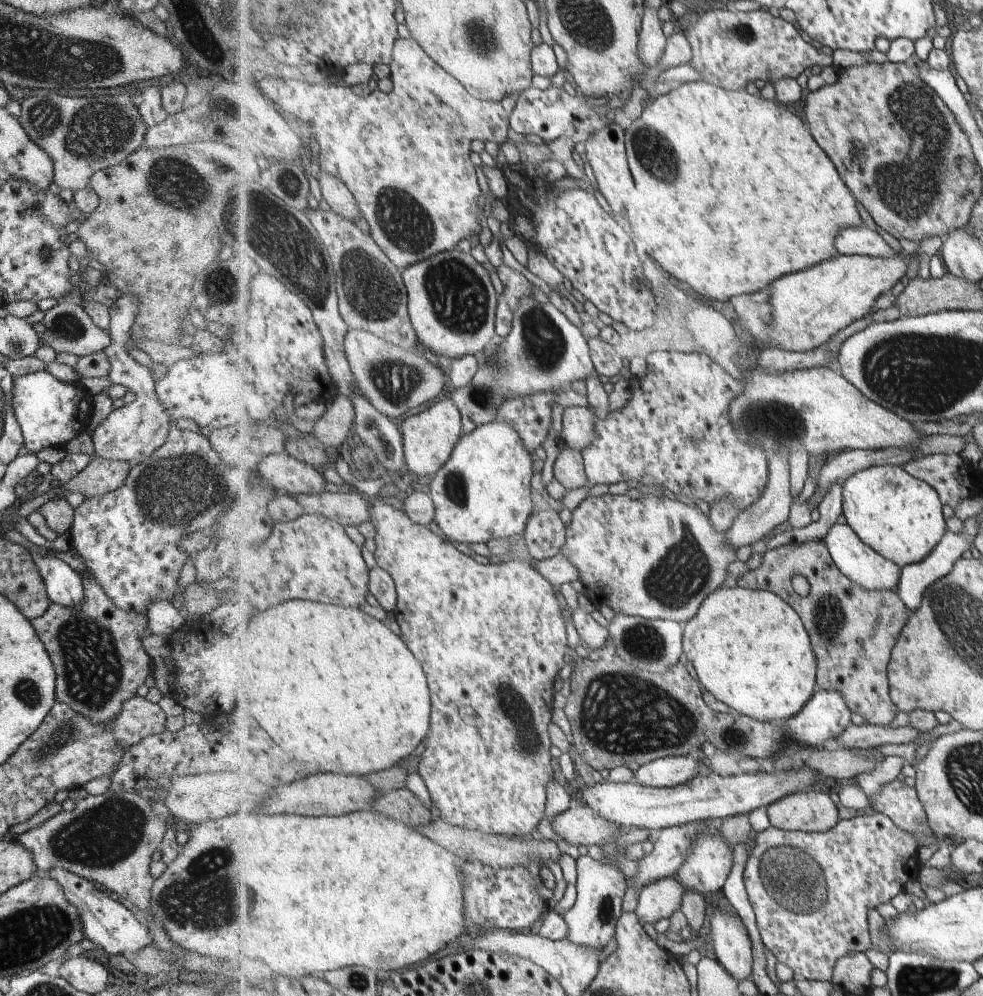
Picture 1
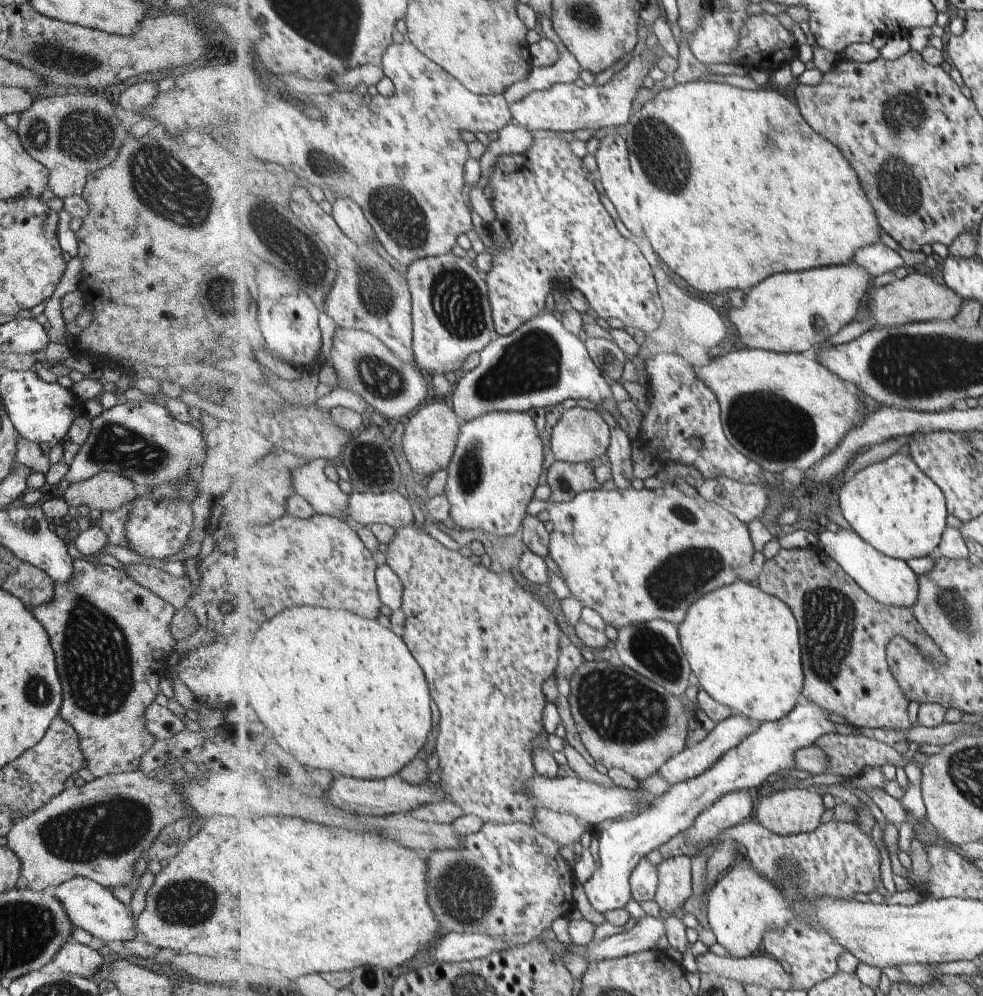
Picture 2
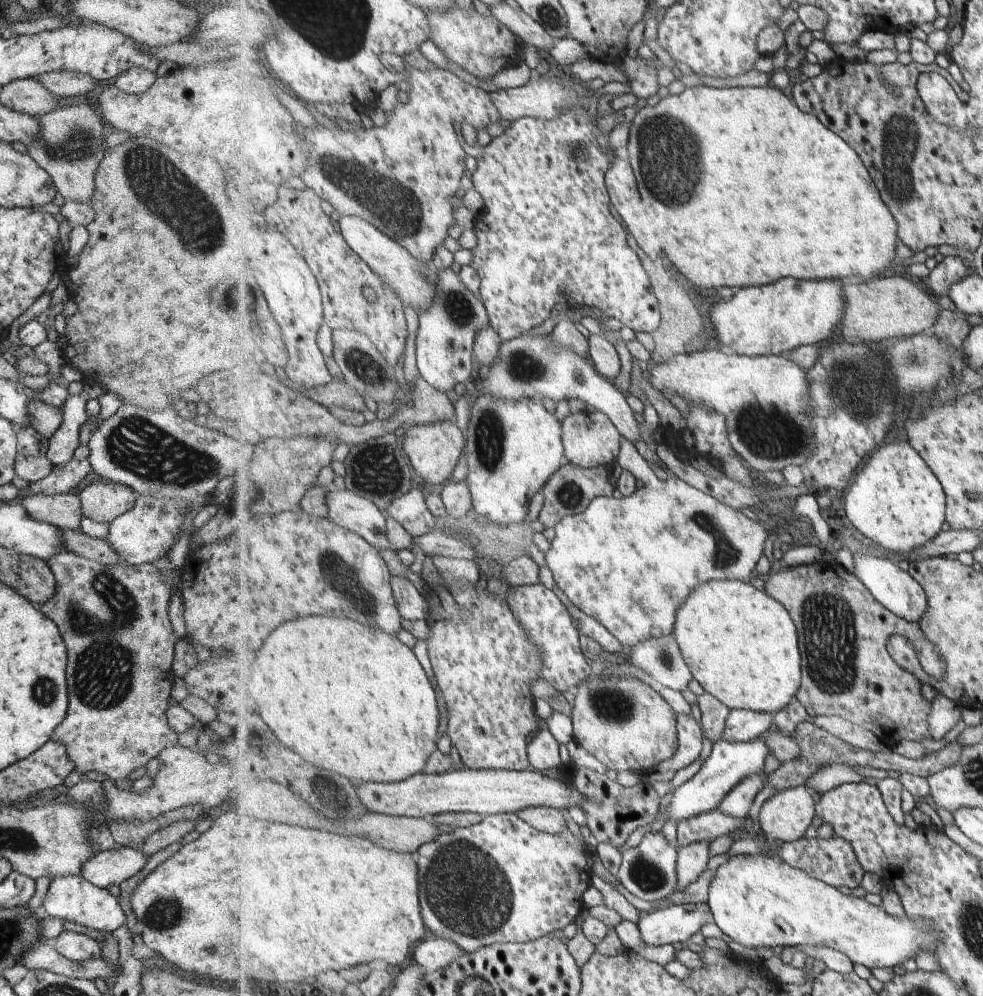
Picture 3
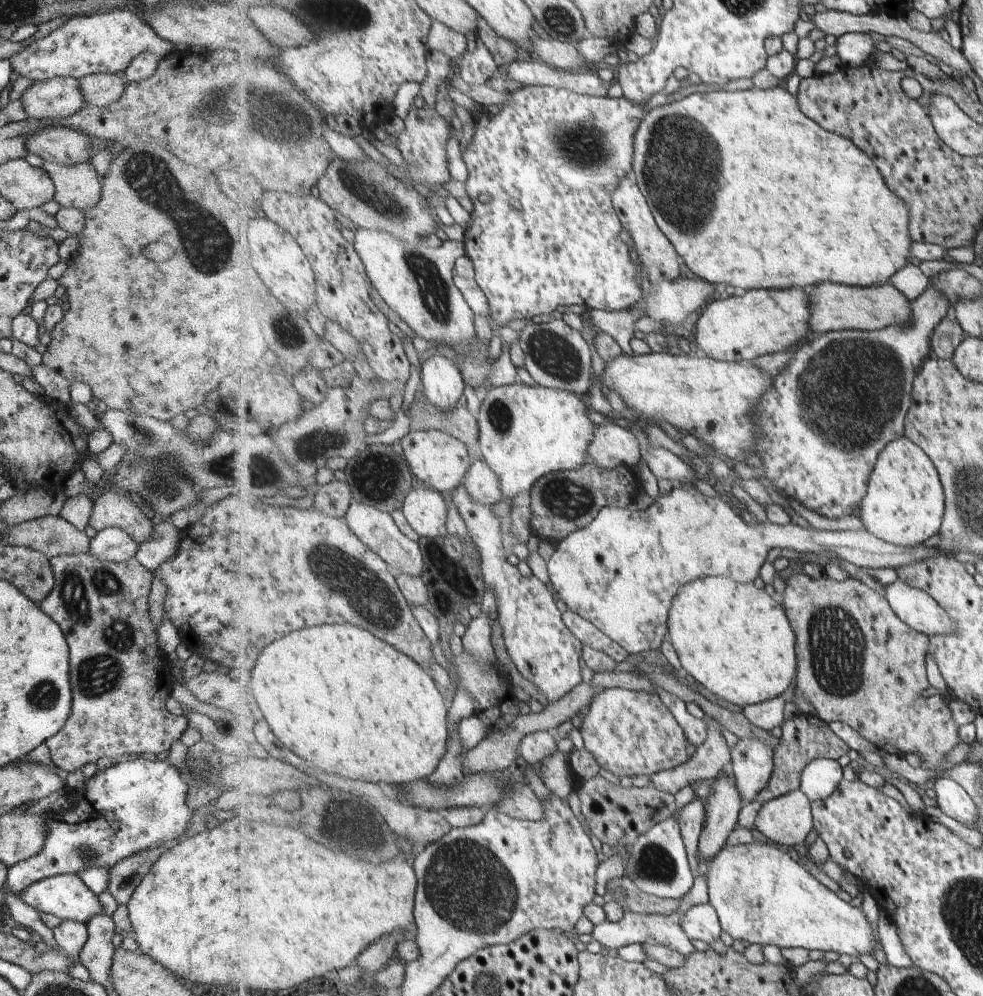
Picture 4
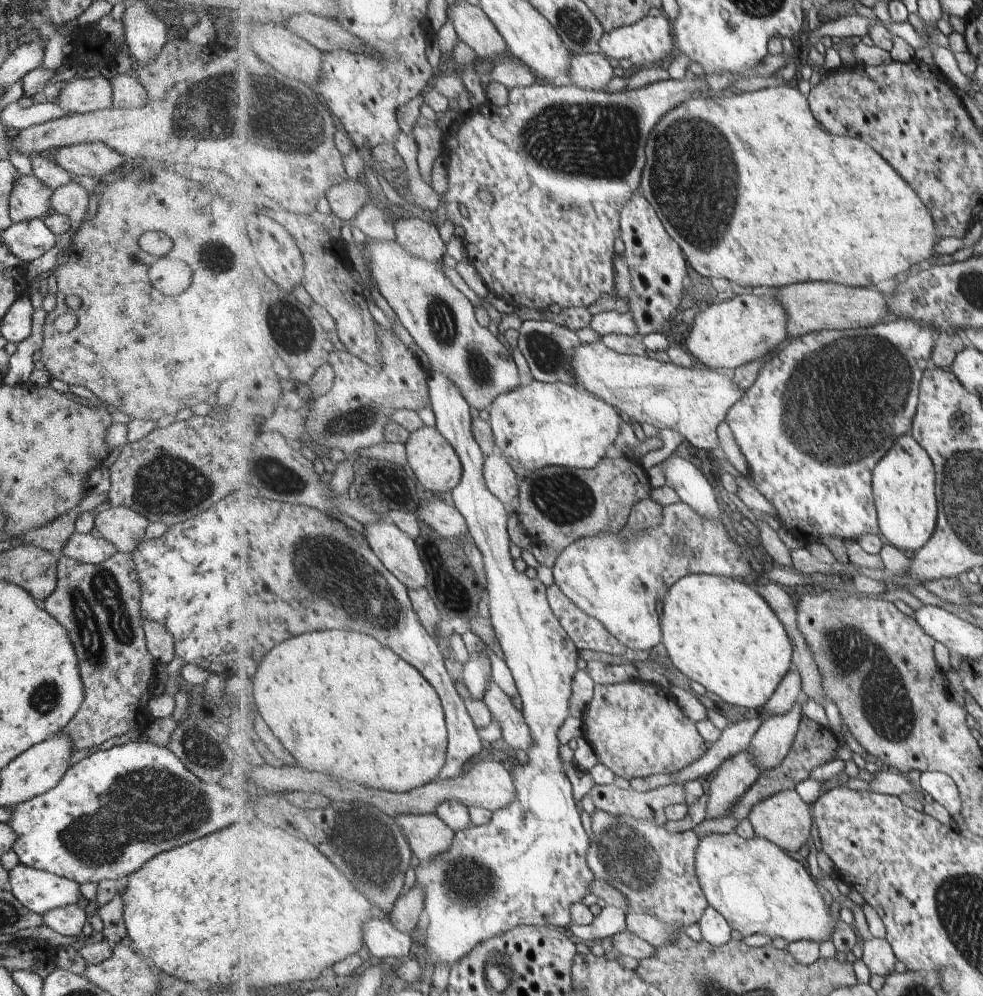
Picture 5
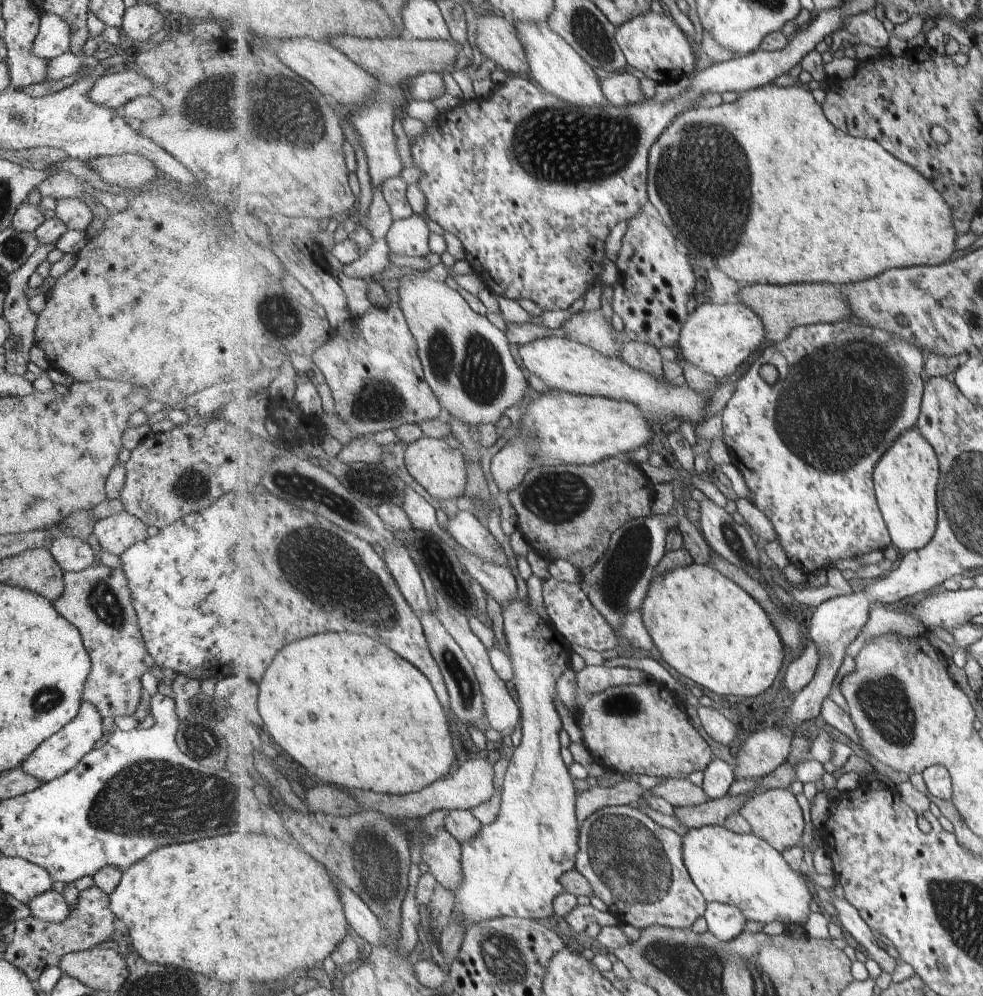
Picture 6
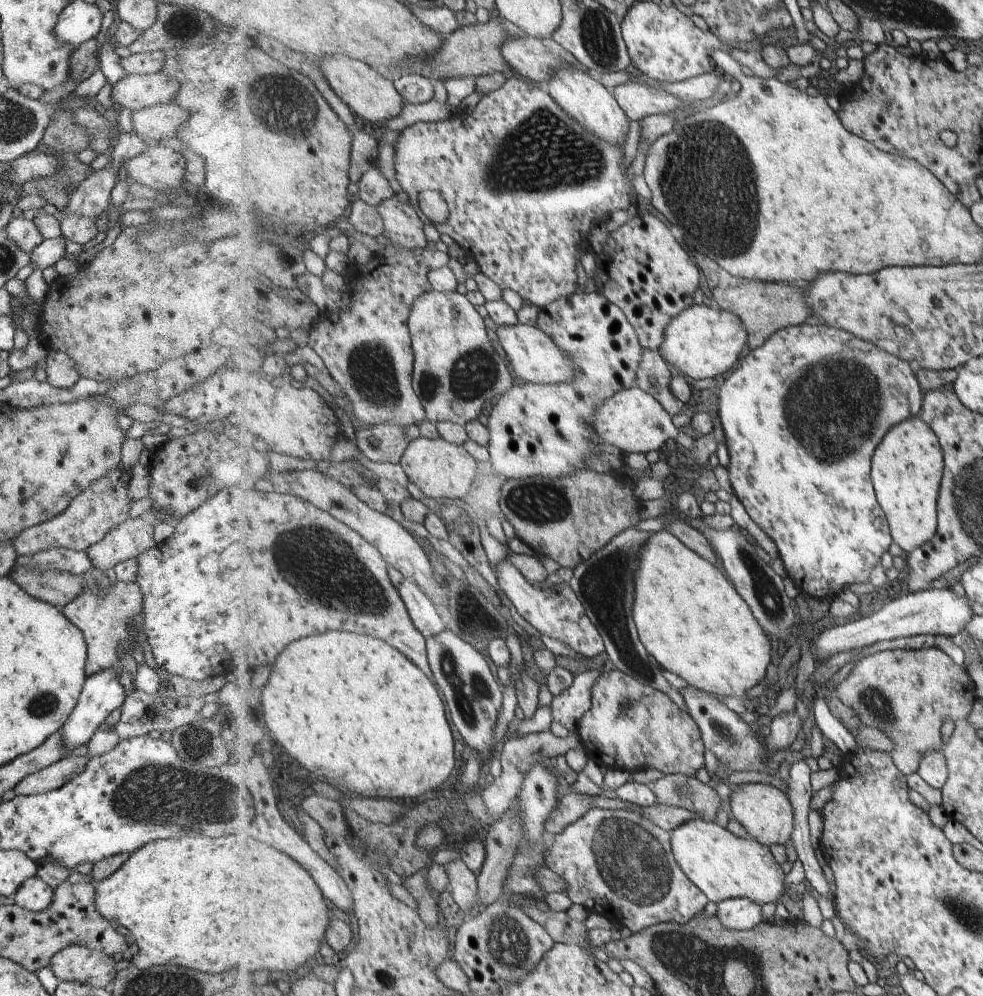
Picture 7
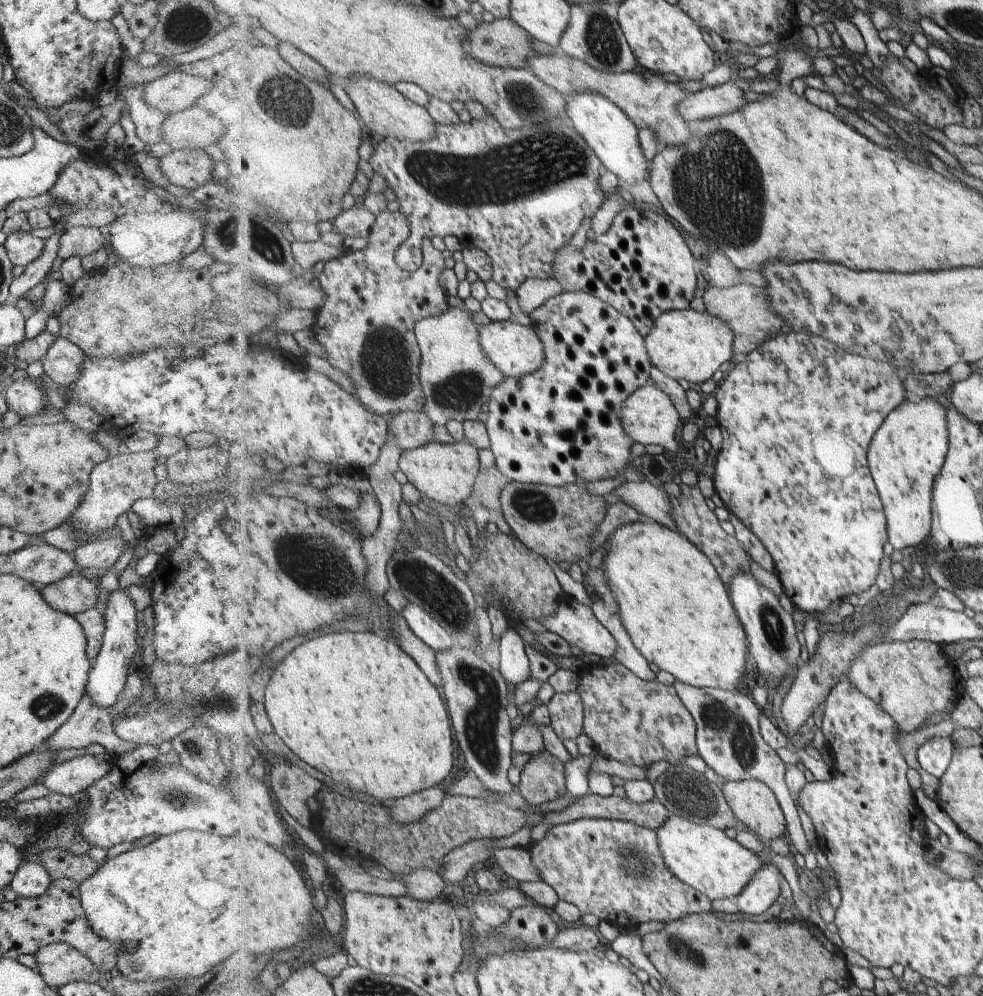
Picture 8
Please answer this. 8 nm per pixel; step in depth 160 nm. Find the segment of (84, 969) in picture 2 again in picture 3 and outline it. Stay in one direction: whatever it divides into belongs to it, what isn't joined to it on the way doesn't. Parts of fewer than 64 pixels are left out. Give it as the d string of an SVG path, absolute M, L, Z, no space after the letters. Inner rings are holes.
M62 931L51 941L57 952L72 962L99 959L98 943L79 932Z

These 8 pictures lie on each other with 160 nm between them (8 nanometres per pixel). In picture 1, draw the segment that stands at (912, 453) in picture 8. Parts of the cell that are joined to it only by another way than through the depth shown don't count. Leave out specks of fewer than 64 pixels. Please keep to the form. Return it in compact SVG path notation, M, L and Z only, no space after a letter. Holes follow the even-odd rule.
M875 465L855 472L843 485L843 511L847 523L873 550L899 568L925 561L948 532L944 504L937 490L909 474L901 465Z

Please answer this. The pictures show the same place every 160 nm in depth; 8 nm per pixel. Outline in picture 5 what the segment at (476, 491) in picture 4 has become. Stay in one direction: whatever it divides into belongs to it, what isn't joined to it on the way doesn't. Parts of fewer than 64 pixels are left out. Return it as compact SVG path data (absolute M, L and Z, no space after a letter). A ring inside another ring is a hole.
M496 451L486 457L484 475L491 492L505 504L519 498L521 482L501 452Z

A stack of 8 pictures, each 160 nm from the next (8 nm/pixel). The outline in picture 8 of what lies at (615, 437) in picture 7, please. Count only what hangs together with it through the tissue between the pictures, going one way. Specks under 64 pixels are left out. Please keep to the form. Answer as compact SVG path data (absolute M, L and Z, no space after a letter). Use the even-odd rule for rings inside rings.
M655 383L649 384L637 389L627 401L624 402L622 410L622 421L625 430L635 442L644 446L647 444L659 444L671 456L679 448L677 442L677 430L681 426L680 411L677 410L674 400Z

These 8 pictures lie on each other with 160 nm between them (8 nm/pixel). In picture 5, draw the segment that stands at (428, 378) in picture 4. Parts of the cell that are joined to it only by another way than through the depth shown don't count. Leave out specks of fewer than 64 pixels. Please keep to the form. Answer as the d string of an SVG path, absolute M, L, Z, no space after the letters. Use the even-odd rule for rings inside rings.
M441 373L431 374L429 379L430 386L430 402L431 408L433 409L434 416L436 419L436 428L440 430L440 433L453 445L453 448L460 455L462 465L464 466L464 476L461 479L459 485L452 490L452 501L454 505L459 509L459 512L466 518L468 524L468 535L471 536L478 547L478 550L482 553L485 575L487 578L487 595L486 599L489 603L489 611L491 612L490 619L496 628L496 635L498 641L504 650L504 659L507 661L511 672L513 673L516 685L518 688L519 696L522 700L522 711L524 719L529 725L532 745L531 748L526 752L527 760L524 763L518 763L511 768L512 779L514 780L514 786L518 792L516 801L513 801L509 806L502 809L497 809L494 812L493 818L489 824L473 826L464 831L457 831L453 844L450 846L446 853L438 856L433 861L429 861L425 864L417 866L417 878L418 882L422 884L424 888L425 908L429 912L429 928L427 928L427 946L429 946L429 954L433 958L433 962L447 962L453 964L455 961L460 961L463 957L466 957L477 945L480 945L483 941L487 941L490 938L508 933L513 929L517 929L520 926L542 926L542 927L568 927L572 922L572 906L580 903L587 894L590 893L591 884L593 879L596 878L596 874L591 870L588 865L588 852L592 848L592 840L587 834L587 830L583 828L581 824L581 814L579 814L579 806L577 801L573 798L573 786L571 786L571 780L569 780L568 773L565 774L565 765L559 754L559 748L561 748L561 742L557 740L557 730L563 726L563 722L567 721L570 717L570 702L572 698L572 682L573 677L576 676L577 662L579 662L579 648L573 642L573 639L569 636L569 633L565 630L560 619L557 618L556 612L552 609L548 599L548 587L541 582L538 578L531 579L527 574L521 573L516 569L515 560L509 555L511 550L511 540L509 540L509 532L507 532L507 510L505 510L505 503L491 492L488 487L485 475L484 475L484 464L486 457L484 450L481 448L480 442L476 439L473 432L473 421L471 418L471 412L469 412L469 403L466 398L460 393L460 390L451 382L449 376L445 376Z

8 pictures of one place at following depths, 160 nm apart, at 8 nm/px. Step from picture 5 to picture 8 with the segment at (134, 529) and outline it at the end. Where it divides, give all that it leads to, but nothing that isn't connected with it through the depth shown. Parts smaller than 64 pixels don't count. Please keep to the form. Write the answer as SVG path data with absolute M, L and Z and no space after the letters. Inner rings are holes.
M120 536L91 541L75 547L71 555L77 568L110 568L119 558L123 550L123 542Z

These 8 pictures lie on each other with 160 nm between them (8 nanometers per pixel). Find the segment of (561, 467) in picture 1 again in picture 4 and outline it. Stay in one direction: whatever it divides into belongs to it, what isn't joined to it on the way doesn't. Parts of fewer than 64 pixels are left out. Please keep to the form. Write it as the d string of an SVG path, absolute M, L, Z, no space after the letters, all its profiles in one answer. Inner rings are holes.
M589 460L578 469L546 474L531 490L534 532L540 538L559 543L572 532L589 526L599 516L601 509L629 506L631 499L642 491L641 488L641 481L635 480L633 470L627 468L627 465L603 469Z

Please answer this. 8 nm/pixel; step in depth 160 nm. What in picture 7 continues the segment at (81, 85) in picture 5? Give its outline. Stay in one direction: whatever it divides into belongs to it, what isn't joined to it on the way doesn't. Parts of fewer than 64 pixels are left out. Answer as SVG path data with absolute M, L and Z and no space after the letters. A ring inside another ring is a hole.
M159 73L128 74L117 81L110 91L112 105L130 111L141 110L155 104L168 104L179 90L177 81Z

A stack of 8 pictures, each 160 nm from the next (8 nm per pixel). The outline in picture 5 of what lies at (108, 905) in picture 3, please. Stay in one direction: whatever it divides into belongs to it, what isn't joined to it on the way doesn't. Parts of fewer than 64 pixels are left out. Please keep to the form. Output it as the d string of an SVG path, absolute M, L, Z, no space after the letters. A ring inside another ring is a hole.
M21 863L8 870L7 888L27 910L41 914L49 909L76 904L80 894L78 884L55 876L55 873L39 871Z

